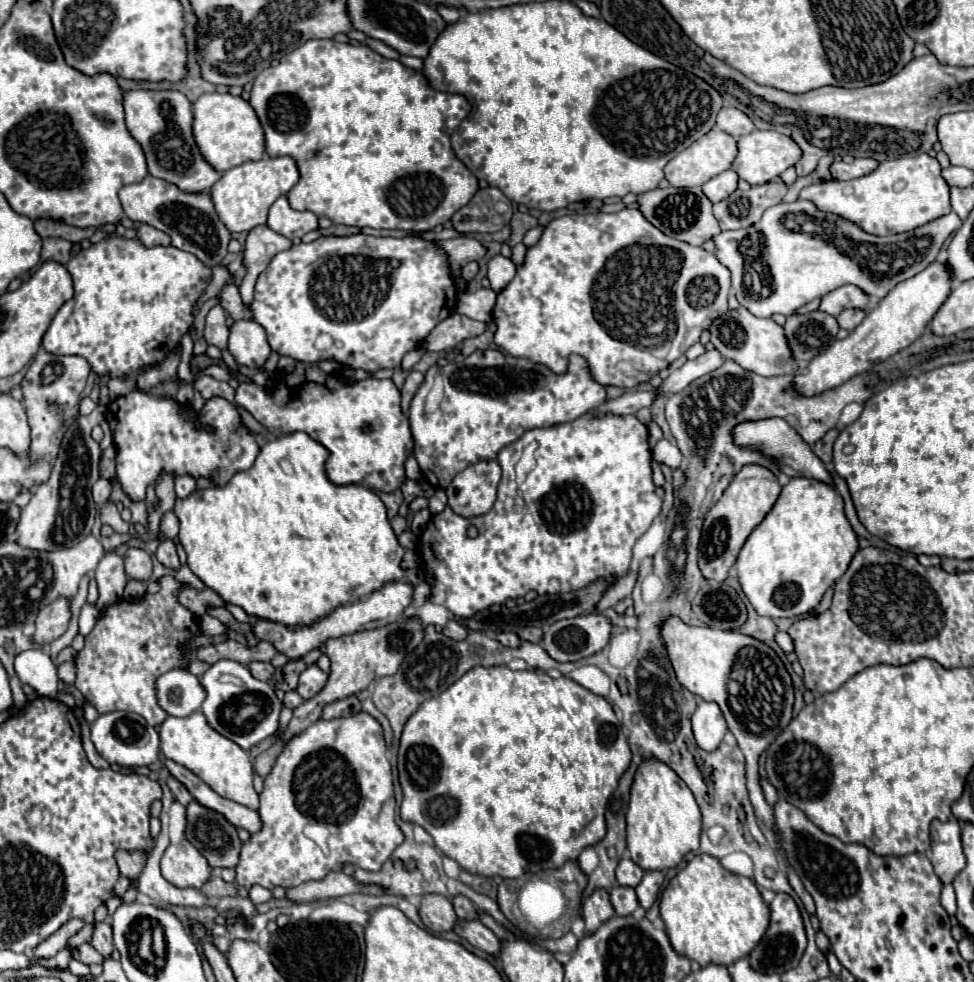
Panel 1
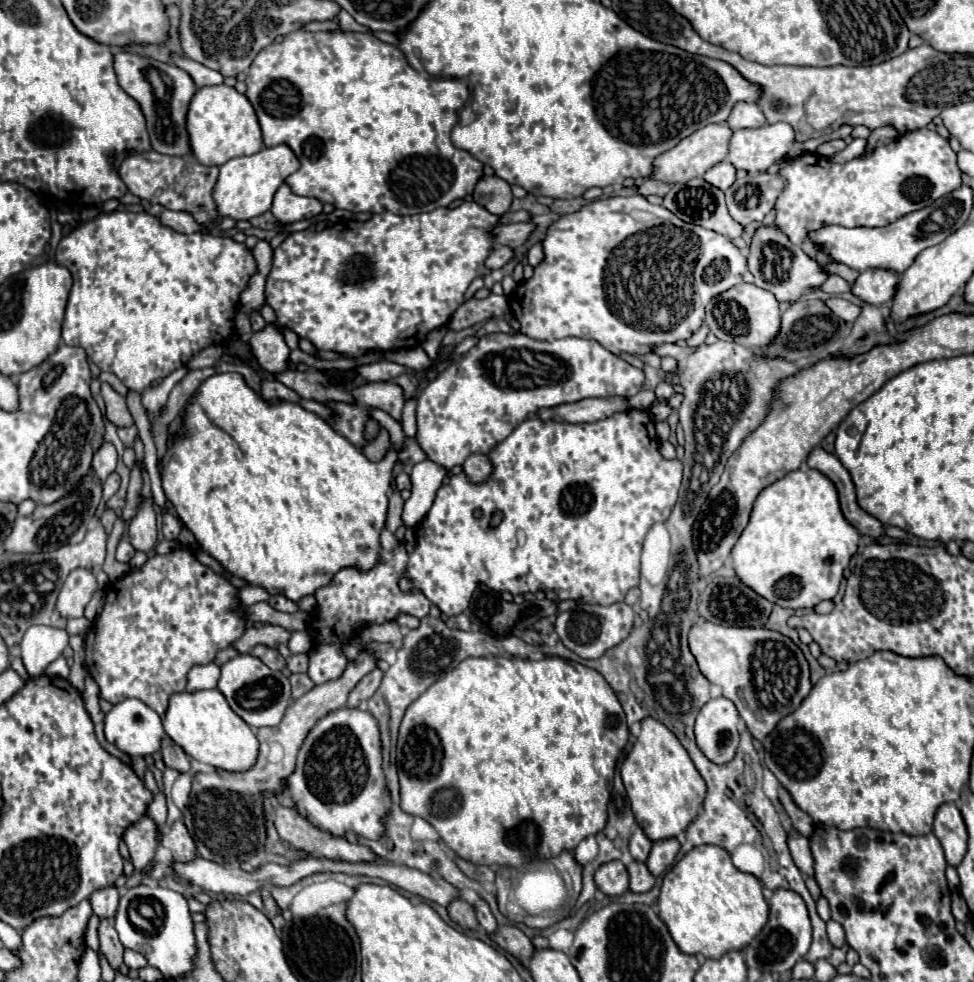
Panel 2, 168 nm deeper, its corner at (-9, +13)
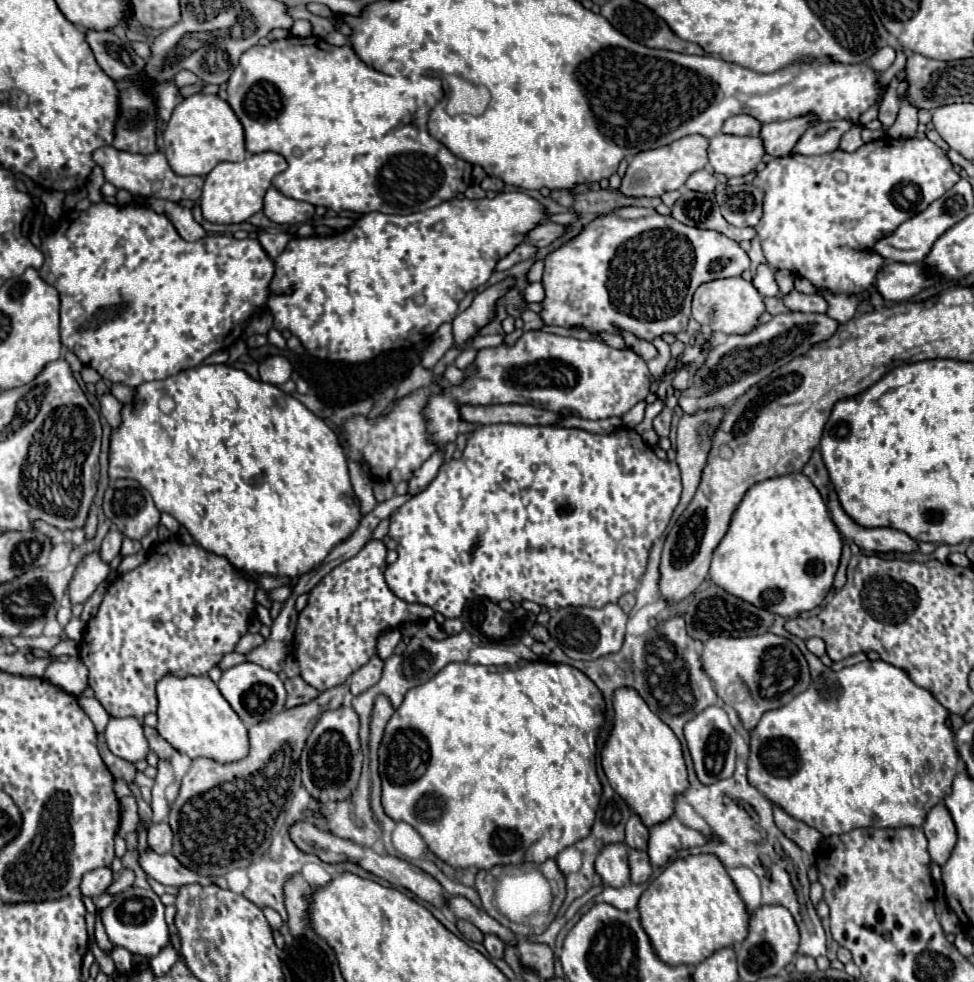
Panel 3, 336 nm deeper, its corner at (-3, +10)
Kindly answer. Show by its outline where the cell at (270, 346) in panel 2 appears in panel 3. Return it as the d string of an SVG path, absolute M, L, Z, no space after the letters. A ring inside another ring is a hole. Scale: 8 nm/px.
M281 355L269 357L259 365L259 375L261 375L261 381L265 383L281 385L291 377L291 363Z

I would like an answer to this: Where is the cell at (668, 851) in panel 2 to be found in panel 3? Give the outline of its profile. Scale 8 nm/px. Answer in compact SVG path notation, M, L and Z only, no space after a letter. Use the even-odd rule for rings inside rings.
M671 815L669 819L653 825L649 833L651 837L649 837L647 853L653 867L663 867L681 849L689 849L713 841L711 835L687 827L677 815Z

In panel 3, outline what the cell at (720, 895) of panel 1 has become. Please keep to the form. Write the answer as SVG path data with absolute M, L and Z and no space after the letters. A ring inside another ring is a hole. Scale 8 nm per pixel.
M689 855L675 859L643 891L639 899L641 927L645 929L657 957L667 965L697 965L721 947L745 939L749 913L741 901L727 869L715 855Z

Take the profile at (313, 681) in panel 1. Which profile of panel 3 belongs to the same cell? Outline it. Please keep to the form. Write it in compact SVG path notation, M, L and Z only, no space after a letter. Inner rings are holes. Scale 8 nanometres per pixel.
M369 541L355 557L349 561L343 561L333 571L329 571L309 593L309 601L305 609L299 613L297 629L295 629L295 659L301 667L301 677L315 687L317 691L327 691L337 685L343 685L359 667L363 667L377 651L377 639L383 631L391 627L401 627L407 621L423 623L425 619L433 617L433 609L419 603L407 603L393 595L393 591L385 583L385 555L387 549L383 541Z

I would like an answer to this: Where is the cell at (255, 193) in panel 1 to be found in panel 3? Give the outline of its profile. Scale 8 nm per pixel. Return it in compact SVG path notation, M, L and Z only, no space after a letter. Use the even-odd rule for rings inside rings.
M265 151L257 155L247 155L241 163L219 163L213 167L213 171L205 177L203 183L203 193L199 199L203 219L209 223L219 223L219 225L233 225L233 223L243 223L251 215L263 209L263 197L265 191L271 185L271 179L285 171L287 161L283 155Z

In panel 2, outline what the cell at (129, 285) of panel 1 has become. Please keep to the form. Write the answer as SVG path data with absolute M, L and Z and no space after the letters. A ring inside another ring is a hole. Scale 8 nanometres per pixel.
M121 210L111 212L111 214L101 212L95 220L79 224L69 236L65 236L59 242L59 246L57 246L57 262L61 266L65 266L73 276L73 288L71 288L71 294L69 294L65 320L63 320L63 334L61 334L63 342L69 344L69 346L85 348L89 358L103 372L117 374L123 380L123 384L129 390L135 390L135 392L143 392L153 380L165 378L173 370L185 366L189 362L189 358L193 354L197 354L199 350L203 350L205 346L227 342L235 332L233 314L235 314L235 308L237 308L237 302L239 302L239 294L247 286L247 280L257 270L253 254L251 254L251 250L245 248L245 244L237 244L231 238L221 238L221 236L215 236L215 234L199 234L199 232L197 234L179 234L179 232L173 232L171 228L167 228L167 226L161 226L159 218L149 216L147 212L133 214L133 212L121 212Z

